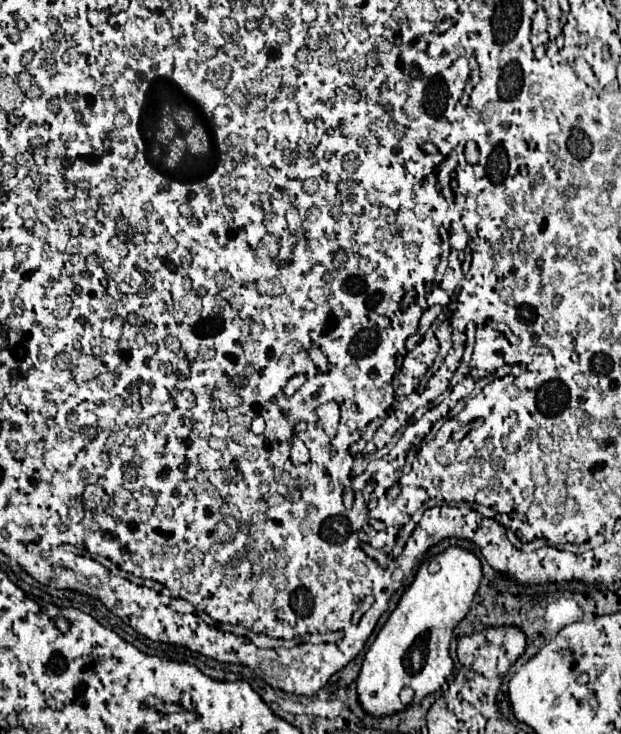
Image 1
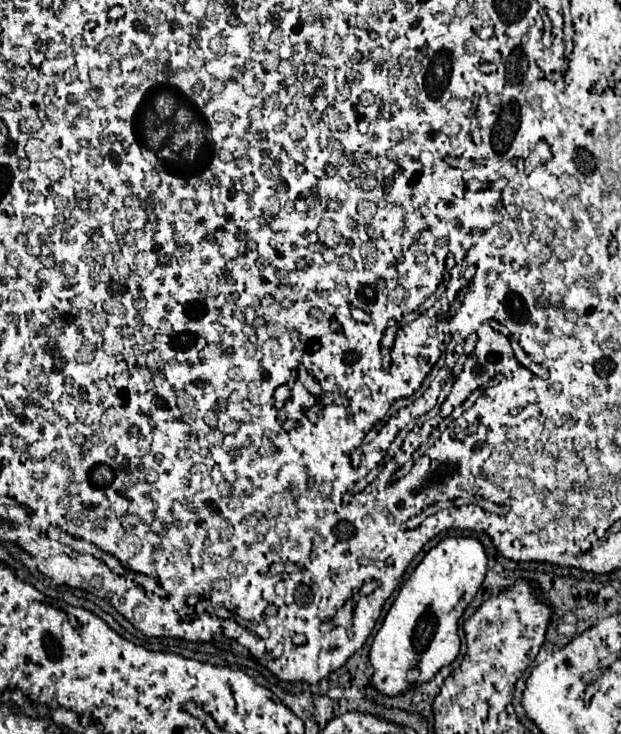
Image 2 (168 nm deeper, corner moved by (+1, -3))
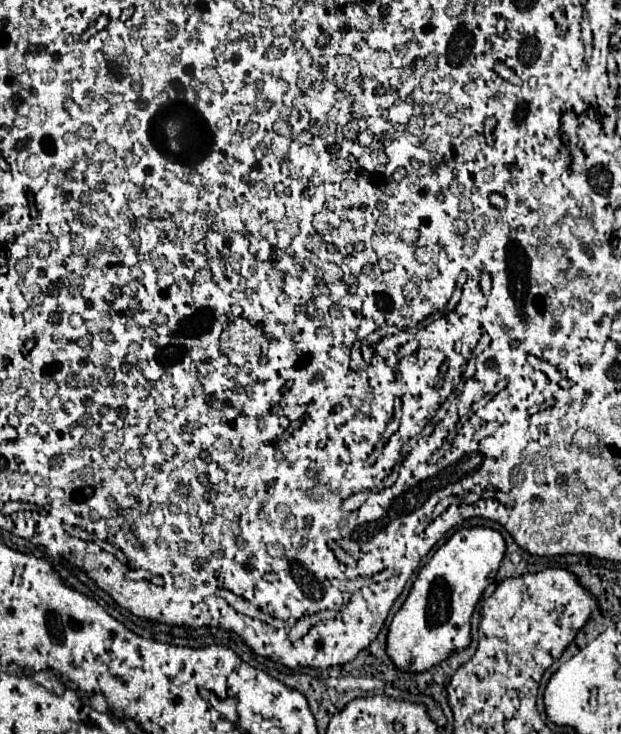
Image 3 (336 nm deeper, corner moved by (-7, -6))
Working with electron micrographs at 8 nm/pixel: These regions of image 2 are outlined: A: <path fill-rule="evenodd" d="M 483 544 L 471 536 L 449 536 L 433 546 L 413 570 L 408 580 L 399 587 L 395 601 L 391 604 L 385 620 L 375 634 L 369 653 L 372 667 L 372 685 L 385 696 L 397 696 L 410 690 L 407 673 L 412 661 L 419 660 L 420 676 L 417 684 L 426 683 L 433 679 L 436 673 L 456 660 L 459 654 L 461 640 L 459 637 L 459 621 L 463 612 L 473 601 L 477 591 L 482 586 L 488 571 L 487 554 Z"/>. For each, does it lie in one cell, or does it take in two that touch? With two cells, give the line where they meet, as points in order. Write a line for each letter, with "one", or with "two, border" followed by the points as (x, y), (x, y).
A: one

